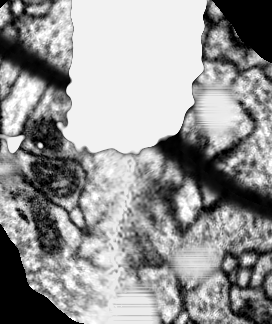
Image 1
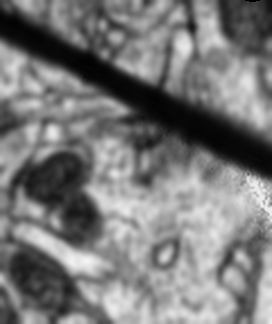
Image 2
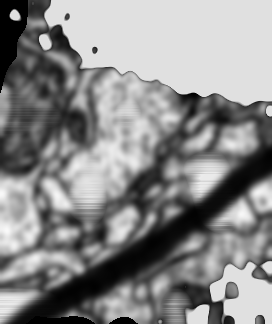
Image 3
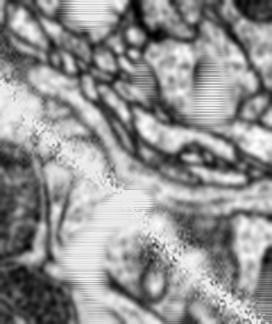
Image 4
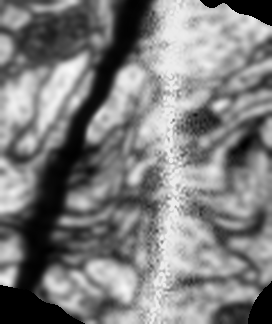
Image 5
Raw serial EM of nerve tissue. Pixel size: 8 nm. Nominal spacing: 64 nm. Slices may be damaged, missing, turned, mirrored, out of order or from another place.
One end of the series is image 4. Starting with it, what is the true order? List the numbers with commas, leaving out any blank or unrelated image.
4, 3, 5, 1, 2

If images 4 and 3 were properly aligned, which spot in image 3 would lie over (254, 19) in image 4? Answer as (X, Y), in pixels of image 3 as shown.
(193, 286)

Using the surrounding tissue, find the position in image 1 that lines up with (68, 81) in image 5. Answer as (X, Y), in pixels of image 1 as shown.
(23, 111)

